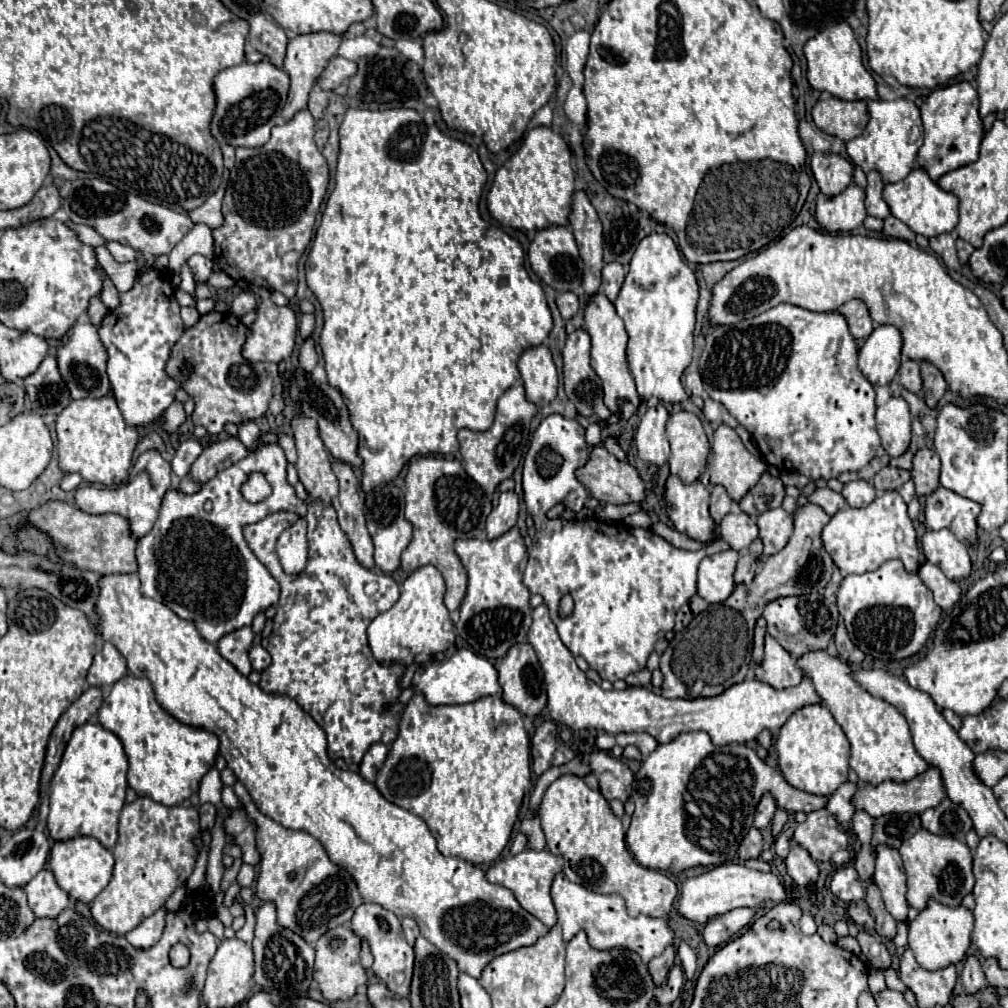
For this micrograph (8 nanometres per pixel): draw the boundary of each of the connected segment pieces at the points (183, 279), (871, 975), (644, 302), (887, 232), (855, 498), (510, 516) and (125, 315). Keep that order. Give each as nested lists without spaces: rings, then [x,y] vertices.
[[[182,264],[182,272],[180,272],[180,290],[194,294],[194,278],[192,278],[192,272],[186,264]]]
[[[870,971],[868,973],[868,985],[872,994],[879,993],[887,989],[884,976],[880,972]]]
[[[650,234],[646,236],[630,262],[630,272],[626,274],[624,286],[614,302],[618,316],[624,320],[624,328],[628,332],[628,364],[630,372],[634,374],[640,400],[646,402],[648,398],[658,398],[662,402],[684,402],[688,396],[682,386],[682,374],[692,360],[694,350],[694,326],[696,326],[696,304],[698,304],[698,282],[694,272],[684,262],[678,246],[668,234]]]
[[[890,216],[890,218],[884,220],[882,234],[884,234],[884,236],[890,236],[890,238],[900,238],[900,240],[906,240],[906,242],[914,244],[914,232],[912,232],[904,222],[900,222],[900,220],[894,218],[894,216]]]
[[[854,480],[854,482],[848,482],[842,488],[842,496],[846,498],[846,502],[852,508],[862,508],[862,506],[868,506],[876,498],[876,490],[874,490],[874,486],[870,482]]]
[[[502,492],[498,506],[486,520],[486,536],[490,540],[506,534],[518,520],[518,496],[514,492]]]
[[[156,268],[140,272],[134,288],[120,294],[120,308],[106,314],[98,334],[108,348],[108,378],[128,426],[138,428],[152,424],[174,402],[174,394],[180,384],[170,380],[164,366],[182,332],[180,306],[174,298],[174,290],[170,288],[170,276]]]

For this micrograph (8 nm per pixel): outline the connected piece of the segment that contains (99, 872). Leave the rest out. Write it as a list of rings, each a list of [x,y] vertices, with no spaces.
[[[72,838],[68,842],[56,842],[48,858],[48,868],[54,872],[58,886],[64,892],[68,892],[68,896],[84,904],[90,904],[94,896],[98,896],[106,888],[106,884],[112,878],[112,870],[114,870],[112,864],[114,864],[112,852],[106,850],[94,838]]]

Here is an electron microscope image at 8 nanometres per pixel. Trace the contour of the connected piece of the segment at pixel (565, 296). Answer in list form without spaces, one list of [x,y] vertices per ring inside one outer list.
[[[562,292],[562,294],[558,294],[556,304],[558,304],[558,310],[560,310],[560,314],[562,314],[564,320],[574,318],[576,312],[578,312],[578,296],[574,292]]]

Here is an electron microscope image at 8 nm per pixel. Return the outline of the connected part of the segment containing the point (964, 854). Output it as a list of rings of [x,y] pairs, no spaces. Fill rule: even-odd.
[[[920,828],[912,838],[904,840],[898,848],[906,874],[908,874],[908,904],[916,910],[926,908],[932,900],[938,900],[946,906],[960,906],[962,898],[974,888],[972,874],[972,854],[970,848],[956,838],[942,838]]]

